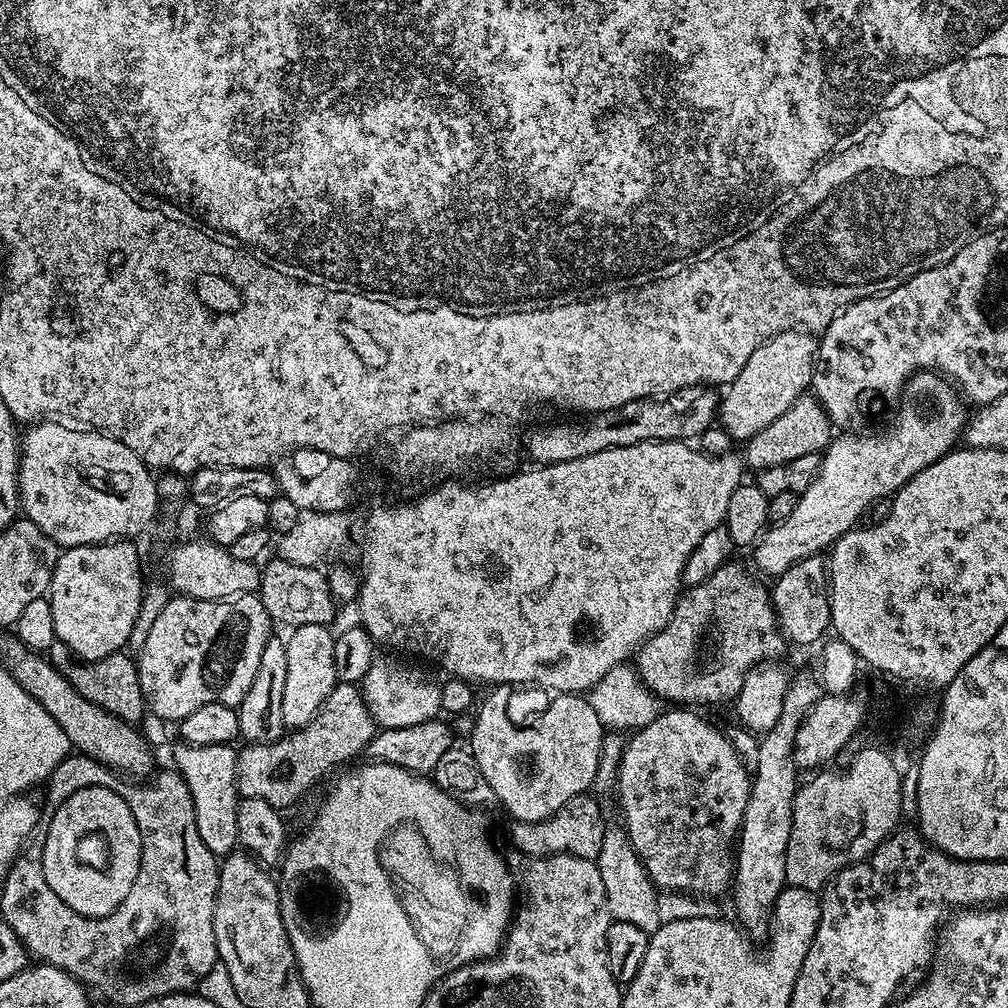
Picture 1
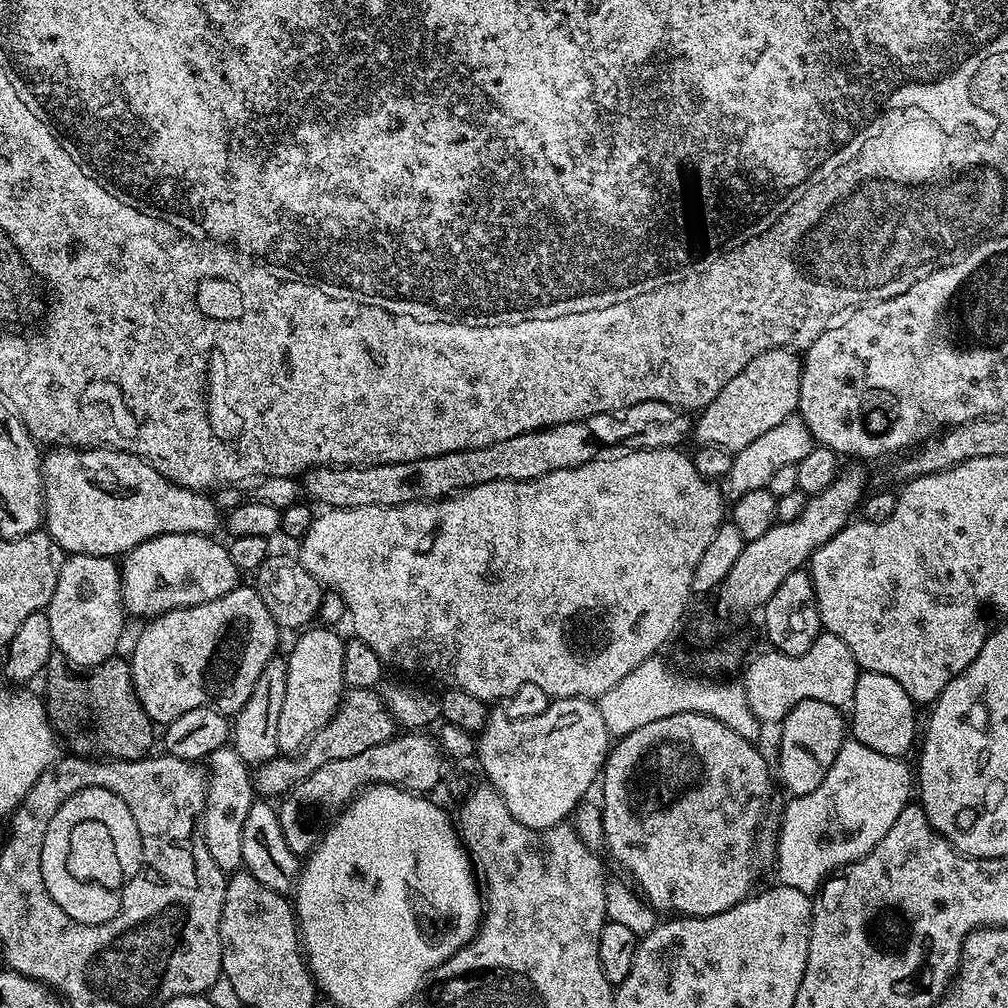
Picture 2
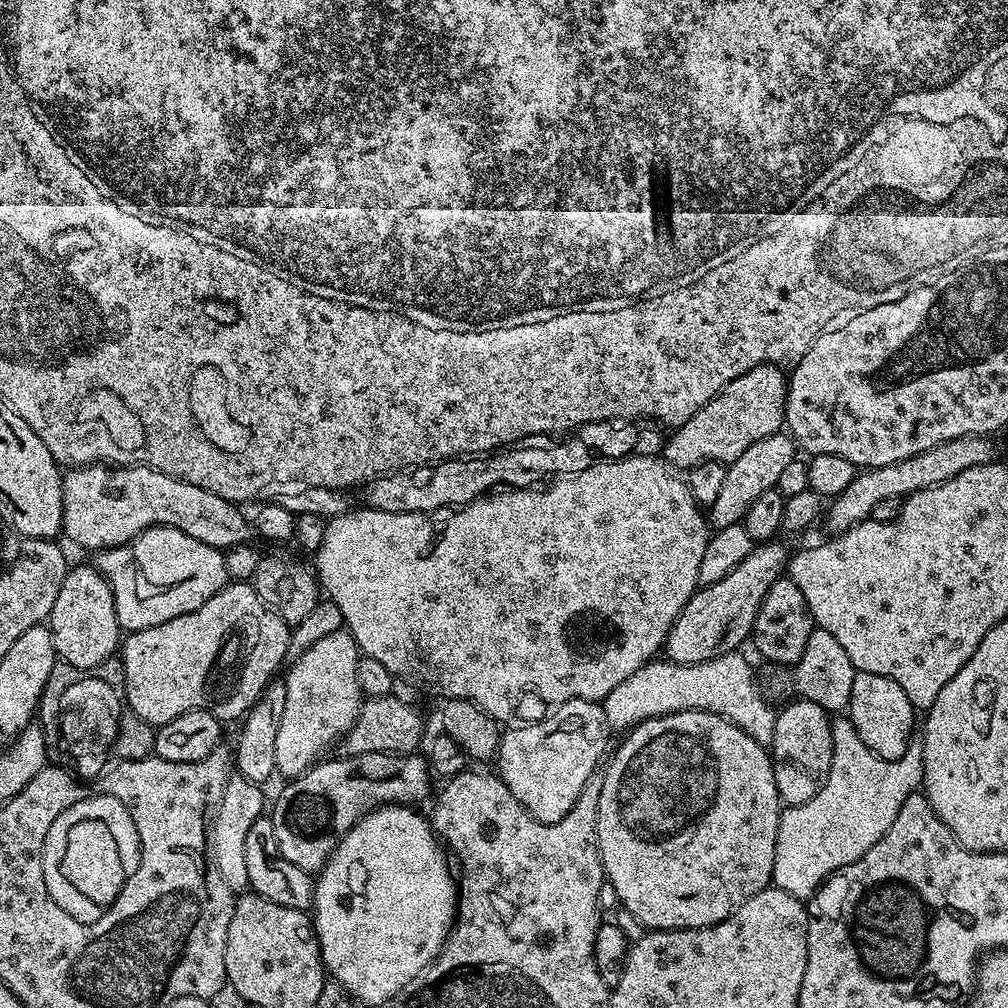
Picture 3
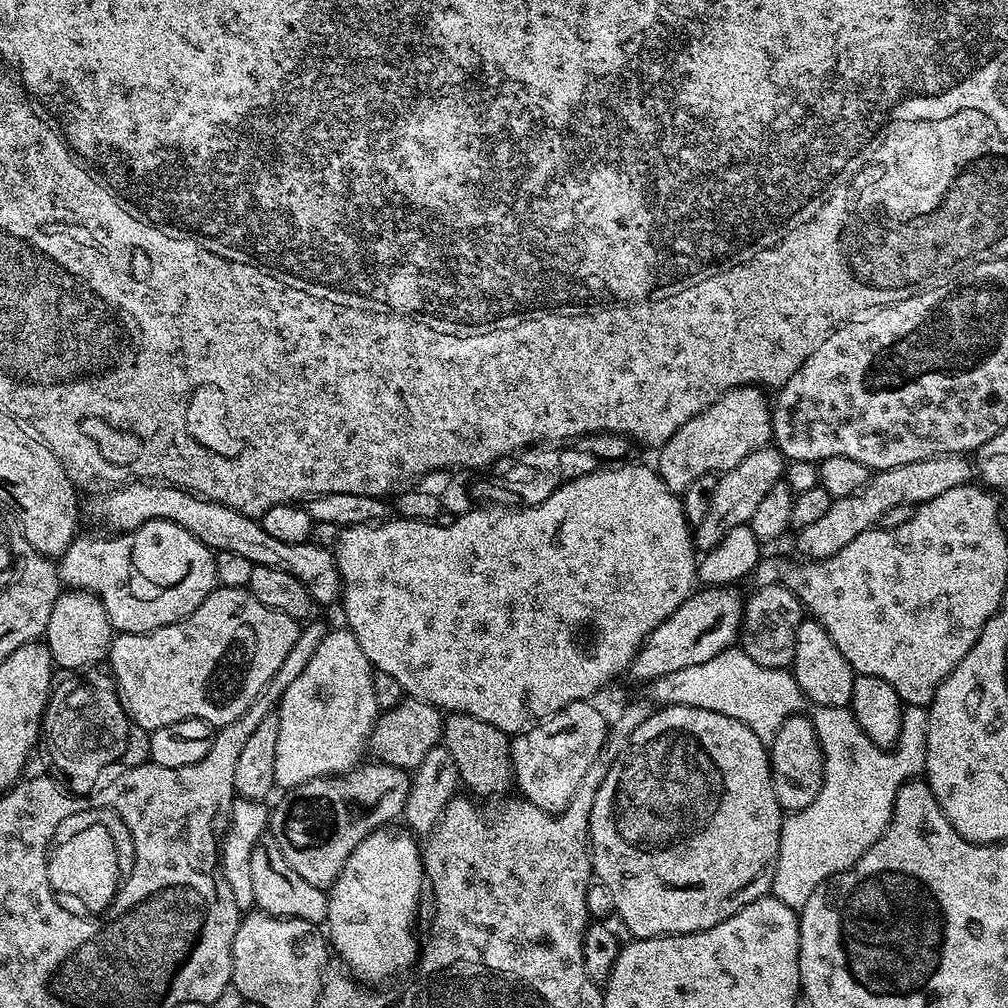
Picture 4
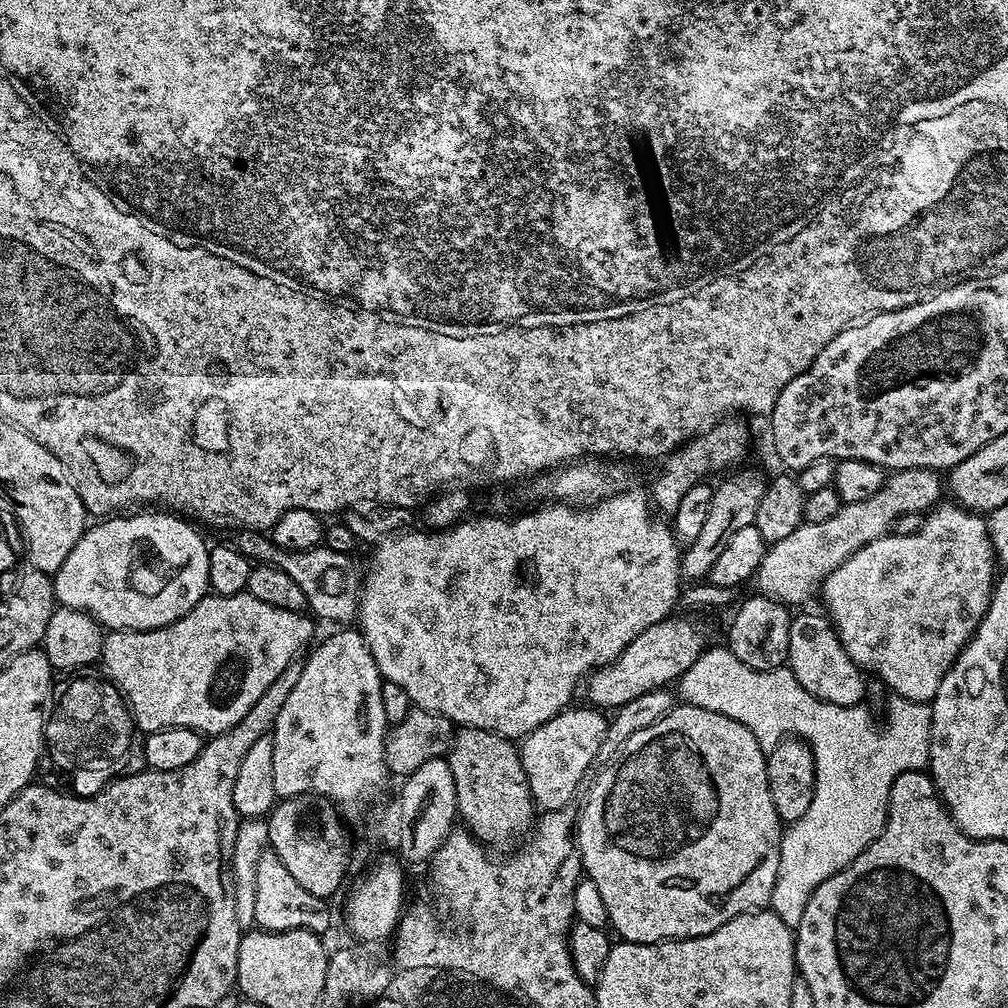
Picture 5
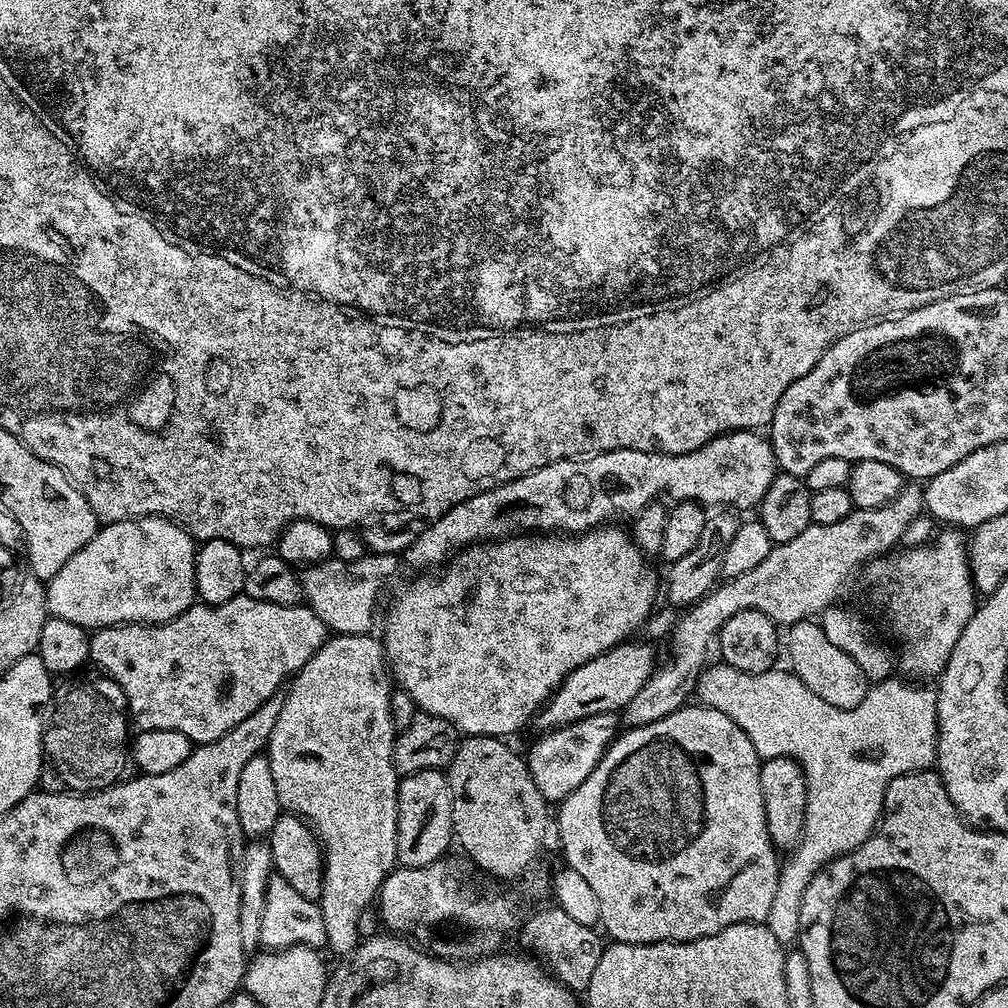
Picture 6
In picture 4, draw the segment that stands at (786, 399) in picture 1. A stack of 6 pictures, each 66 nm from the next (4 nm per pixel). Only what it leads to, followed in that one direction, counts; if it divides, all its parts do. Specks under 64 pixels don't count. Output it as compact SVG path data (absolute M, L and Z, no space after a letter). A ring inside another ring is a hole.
M760 386L731 388L725 396L719 396L709 408L686 422L686 426L679 428L665 444L659 445L660 457L654 461L654 467L665 486L683 494L694 478L734 470L734 466L738 466L742 458L750 458L754 450L769 447L773 405L764 395L765 389Z

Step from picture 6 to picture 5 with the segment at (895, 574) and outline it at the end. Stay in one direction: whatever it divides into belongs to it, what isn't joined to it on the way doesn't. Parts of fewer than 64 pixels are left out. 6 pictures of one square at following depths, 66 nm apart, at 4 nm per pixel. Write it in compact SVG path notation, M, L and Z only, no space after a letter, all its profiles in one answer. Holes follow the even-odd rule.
M941 502L925 515L922 526L918 530L914 530L914 534L883 536L862 546L862 550L858 550L850 558L846 558L846 562L842 562L842 566L838 566L824 579L822 597L824 596L825 609L823 608L823 611L832 621L832 626L836 630L846 654L850 654L850 658L859 668L868 674L873 672L889 688L889 693L919 704L928 704L938 694L938 686L942 686L942 678L951 670L952 664L960 656L961 650L968 645L968 639L978 630L992 601L992 589L997 576L998 561L988 537L987 519L981 513L973 512L971 508L962 508L955 502Z

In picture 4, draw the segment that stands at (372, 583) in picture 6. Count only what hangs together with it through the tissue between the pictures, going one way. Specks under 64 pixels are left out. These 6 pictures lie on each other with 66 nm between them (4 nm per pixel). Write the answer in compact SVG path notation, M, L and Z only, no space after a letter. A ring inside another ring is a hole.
M124 482L109 487L107 491L108 496L100 500L100 508L108 515L108 524L112 527L109 529L113 533L132 532L151 520L169 520L197 536L213 553L237 552L242 554L242 558L250 558L252 565L274 566L274 570L286 570L286 574L294 574L294 578L306 586L309 596L317 605L332 604L335 600L337 603L341 599L342 585L340 572L336 569L336 557L327 548L320 548L311 542L278 542L278 538L266 534L259 519L167 482Z

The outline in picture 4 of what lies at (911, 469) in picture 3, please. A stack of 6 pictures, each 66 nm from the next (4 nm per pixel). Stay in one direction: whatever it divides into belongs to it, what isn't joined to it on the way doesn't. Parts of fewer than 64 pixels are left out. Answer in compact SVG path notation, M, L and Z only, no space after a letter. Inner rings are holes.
M967 455L935 456L918 462L906 462L906 466L877 471L865 488L846 498L833 500L830 510L826 510L820 521L799 529L796 548L804 555L801 557L825 560L828 556L838 554L846 542L854 542L858 534L877 527L884 515L894 510L894 506L925 504L930 502L930 498L938 498L938 494L946 494L946 490L954 490L954 486L969 483L973 476L974 464Z

